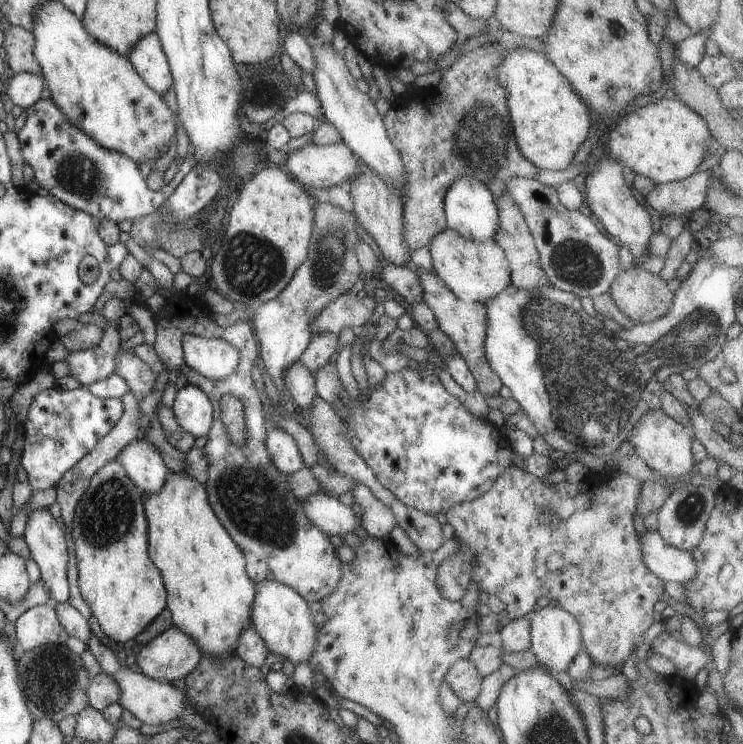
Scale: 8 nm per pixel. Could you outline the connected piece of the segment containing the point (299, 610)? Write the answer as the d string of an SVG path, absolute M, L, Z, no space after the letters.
M270 580L255 585L256 596L252 602L250 626L264 639L268 650L276 654L280 660L290 660L294 666L309 662L316 650L320 627L314 624L314 612L310 610L308 601L288 585Z

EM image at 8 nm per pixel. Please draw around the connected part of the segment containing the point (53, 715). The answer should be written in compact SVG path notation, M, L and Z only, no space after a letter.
M44 644L36 650L21 652L18 659L18 676L25 693L26 706L34 719L49 718L58 722L66 716L77 715L88 706L86 690L92 677L84 668L80 655L68 649L66 644Z

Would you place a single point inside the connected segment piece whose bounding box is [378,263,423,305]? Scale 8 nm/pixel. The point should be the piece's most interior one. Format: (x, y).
(405, 282)

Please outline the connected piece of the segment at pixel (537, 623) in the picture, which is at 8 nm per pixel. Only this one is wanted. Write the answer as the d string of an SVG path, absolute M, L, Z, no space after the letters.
M559 605L545 606L541 609L534 610L527 615L530 620L530 649L534 652L537 660L554 670L554 672L566 671L566 668L574 662L574 658L578 656L580 648L583 648L582 632L580 632L580 624L574 616L568 614Z

